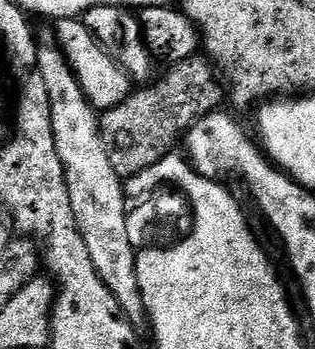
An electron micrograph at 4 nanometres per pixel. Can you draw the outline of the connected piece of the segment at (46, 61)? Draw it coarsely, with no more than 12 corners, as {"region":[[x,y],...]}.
{"region":[[43,45],[54,143],[74,219],[126,317],[146,309],[128,194],[99,115],[60,50]]}

